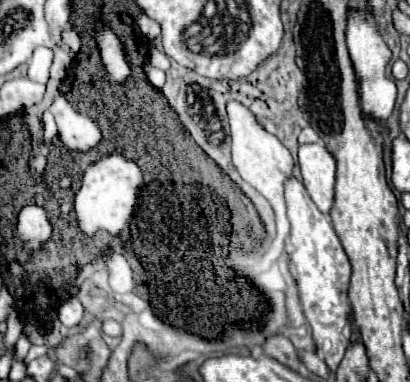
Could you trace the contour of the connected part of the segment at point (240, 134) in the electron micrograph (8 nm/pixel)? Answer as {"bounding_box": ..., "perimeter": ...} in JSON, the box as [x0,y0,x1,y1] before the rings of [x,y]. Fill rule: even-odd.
{"bounding_box":[227,104,295,238],"perimeter":[[[227,104],[227,114],[231,120],[231,148],[233,148],[233,164],[241,178],[249,182],[259,194],[263,194],[275,210],[277,216],[277,234],[287,238],[289,236],[289,220],[285,210],[285,180],[293,176],[295,162],[291,152],[269,132],[265,132],[253,118],[253,114],[243,104]]]}

